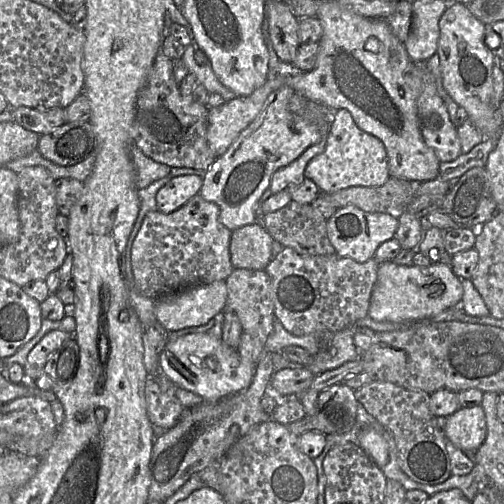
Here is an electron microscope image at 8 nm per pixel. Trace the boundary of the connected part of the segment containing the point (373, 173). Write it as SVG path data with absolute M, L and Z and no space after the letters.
M346 109L331 112L331 125L325 149L306 166L304 176L312 180L321 193L331 194L349 187L379 187L391 177L384 144L361 130Z

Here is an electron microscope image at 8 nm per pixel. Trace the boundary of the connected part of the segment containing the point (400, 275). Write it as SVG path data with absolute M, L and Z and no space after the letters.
M392 261L379 264L368 316L375 321L416 322L431 320L456 306L463 298L461 280L446 263L432 263L428 267L402 266Z

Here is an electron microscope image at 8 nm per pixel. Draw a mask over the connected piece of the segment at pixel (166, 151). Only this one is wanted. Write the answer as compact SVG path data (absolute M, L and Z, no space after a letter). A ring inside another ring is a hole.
M160 50L148 74L147 80L139 91L136 101L134 122L130 130L133 146L152 160L169 167L186 167L207 171L214 163L215 155L207 142L208 107L194 100L192 94L183 95L174 78L174 63Z

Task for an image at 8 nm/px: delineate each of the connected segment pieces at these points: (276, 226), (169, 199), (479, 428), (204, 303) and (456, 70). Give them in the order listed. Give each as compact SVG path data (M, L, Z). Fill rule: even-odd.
M291 201L285 207L261 217L263 227L283 247L292 248L301 255L322 256L337 254L328 238L327 220L316 212L310 204Z
M198 175L174 177L157 192L157 210L164 214L176 211L197 195L202 185L203 179Z
M481 404L455 411L447 417L443 431L462 451L477 451L486 438L486 417Z
M226 280L188 287L155 301L155 315L169 332L205 325L222 313L227 301Z
M445 1L446 10L439 20L440 36L436 54L439 56L442 82L446 92L463 107L484 139L497 139L503 126L500 106L493 104L494 53L485 44L486 25L479 21L468 6Z

